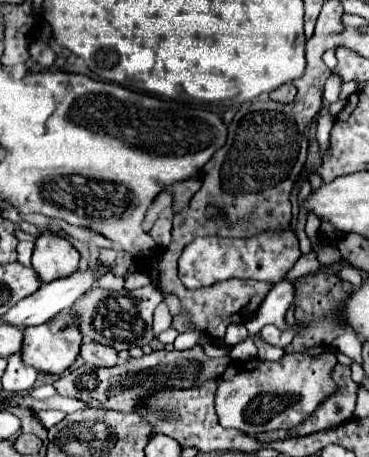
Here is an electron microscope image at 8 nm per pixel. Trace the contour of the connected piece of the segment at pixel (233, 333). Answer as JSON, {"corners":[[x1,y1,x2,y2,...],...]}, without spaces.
{"corners":[[229,325,229,329,227,329,223,341,225,341,227,347,233,347,233,345,245,341,247,337,249,337,249,331,245,329,245,325]]}

